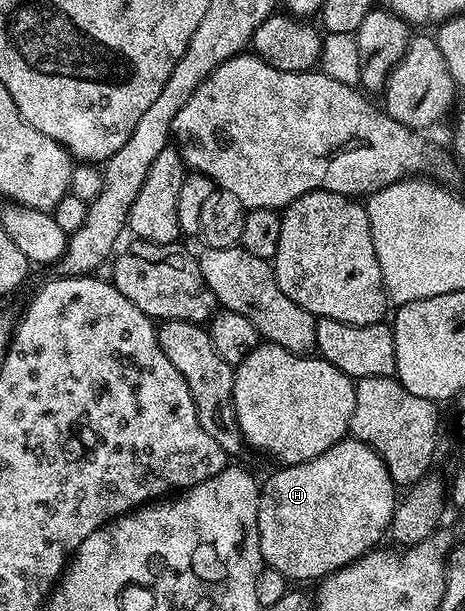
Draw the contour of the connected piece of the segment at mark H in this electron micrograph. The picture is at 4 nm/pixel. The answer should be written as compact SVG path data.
M345 438L330 446L330 450L318 454L318 458L310 458L310 462L280 466L275 470L277 472L268 481L260 484L260 558L267 567L278 570L289 581L319 582L331 572L373 551L383 541L380 539L385 539L392 511L398 503L398 485L390 478L382 458L361 440Z

